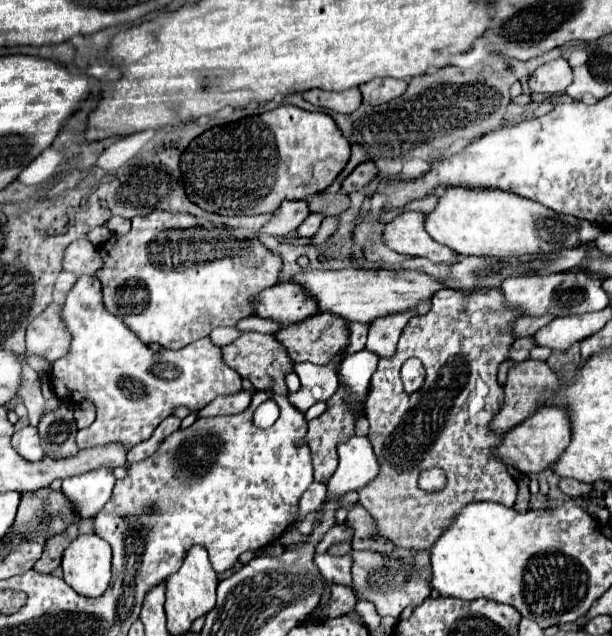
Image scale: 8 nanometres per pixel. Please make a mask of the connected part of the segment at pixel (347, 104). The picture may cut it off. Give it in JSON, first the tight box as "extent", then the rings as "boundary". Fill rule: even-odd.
{"extent":[303,87,361,113],"boundary":[[[357,87],[333,93],[333,91],[321,91],[321,89],[311,89],[303,93],[303,99],[309,101],[311,105],[331,109],[337,113],[353,113],[361,105],[361,93]]]}

